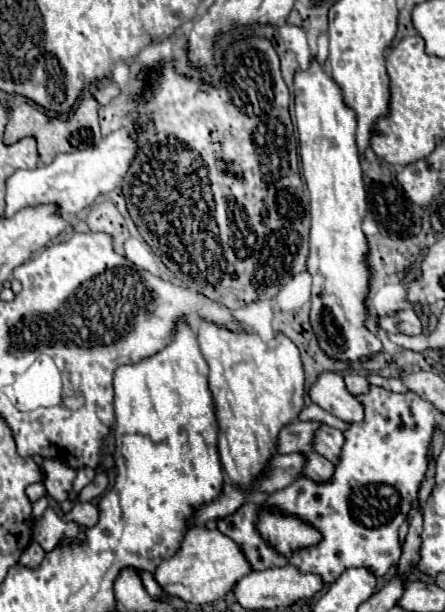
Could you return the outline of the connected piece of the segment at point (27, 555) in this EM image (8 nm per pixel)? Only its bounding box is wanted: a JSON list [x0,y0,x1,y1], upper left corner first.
[19,543,47,567]

